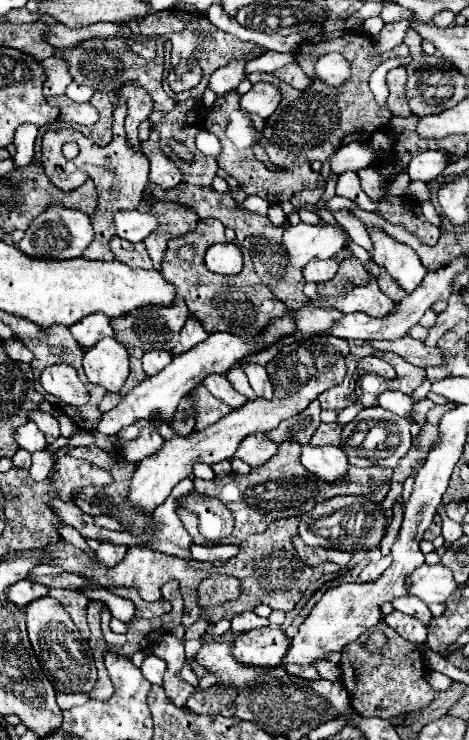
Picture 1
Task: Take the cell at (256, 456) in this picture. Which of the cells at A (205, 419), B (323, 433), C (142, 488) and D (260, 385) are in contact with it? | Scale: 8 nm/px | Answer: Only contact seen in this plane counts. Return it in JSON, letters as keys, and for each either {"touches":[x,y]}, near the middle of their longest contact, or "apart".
{"A":"apart","B":"apart","C":{"touches":[246,437]},"D":"apart"}

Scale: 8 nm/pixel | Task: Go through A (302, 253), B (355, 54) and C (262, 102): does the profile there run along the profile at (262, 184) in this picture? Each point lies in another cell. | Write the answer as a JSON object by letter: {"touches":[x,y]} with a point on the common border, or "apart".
{"A":"apart","B":{"touches":[285,148]},"C":{"touches":[242,107]}}

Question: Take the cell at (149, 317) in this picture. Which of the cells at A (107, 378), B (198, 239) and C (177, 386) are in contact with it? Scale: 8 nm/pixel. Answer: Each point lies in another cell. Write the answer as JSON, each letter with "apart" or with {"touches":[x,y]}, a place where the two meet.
{"A":{"touches":[128,358]},"B":{"touches":[185,302]},"C":{"touches":[135,386]}}

